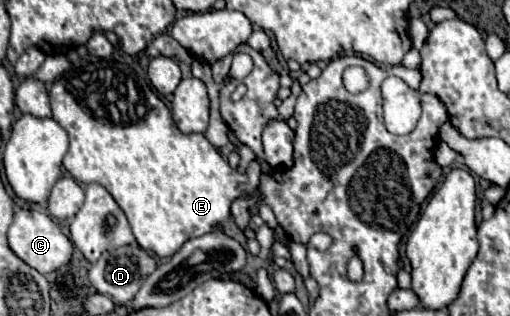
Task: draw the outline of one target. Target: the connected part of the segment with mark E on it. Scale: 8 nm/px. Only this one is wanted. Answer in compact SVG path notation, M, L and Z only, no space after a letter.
M100 57L82 59L52 85L50 105L52 119L56 119L70 137L70 149L64 157L66 171L78 183L102 185L126 213L138 245L160 259L178 253L188 239L202 237L214 227L224 227L232 217L230 205L238 197L250 197L260 185L262 167L256 159L244 173L230 171L218 149L214 149L204 135L184 135L174 127L168 107L126 63Z

